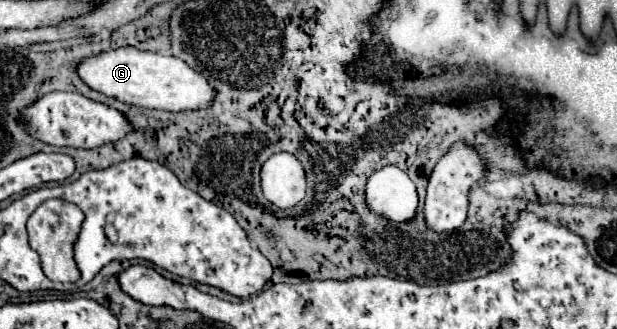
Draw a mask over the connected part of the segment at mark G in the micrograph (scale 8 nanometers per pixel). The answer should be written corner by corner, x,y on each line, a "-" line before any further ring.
120,47
96,57
88,57
78,65
78,73
88,87
104,95
116,97
118,101
150,109
174,113
198,111
208,109
216,99
216,89
208,83
208,79
202,73
188,67
182,59
174,55
140,51
136,47

